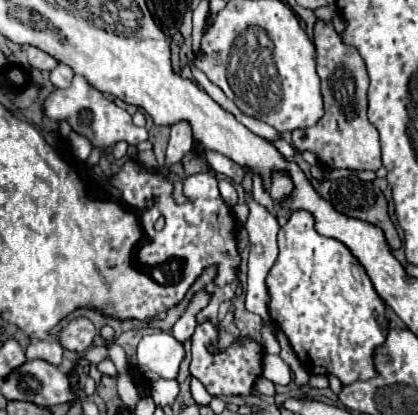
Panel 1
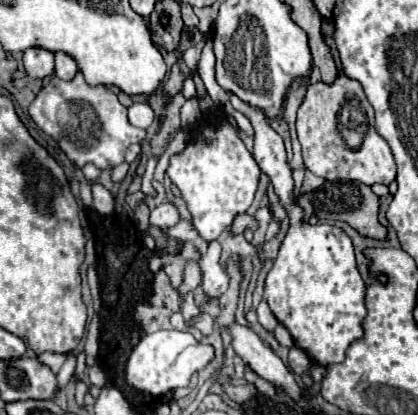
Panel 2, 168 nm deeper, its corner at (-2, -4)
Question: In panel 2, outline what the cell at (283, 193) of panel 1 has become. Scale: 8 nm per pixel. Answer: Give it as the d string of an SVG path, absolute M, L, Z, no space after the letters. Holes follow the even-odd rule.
M230 94L230 102L236 110L248 116L254 126L254 160L260 170L270 178L270 186L278 194L284 206L290 226L280 244L278 256L272 270L264 282L264 300L278 318L280 324L288 328L296 346L304 350L316 364L332 366L344 362L346 350L352 342L364 336L364 292L366 284L358 272L354 248L350 238L336 226L330 224L308 224L306 212L294 196L292 168L286 158L284 140L276 134L262 110L252 108L238 96Z

